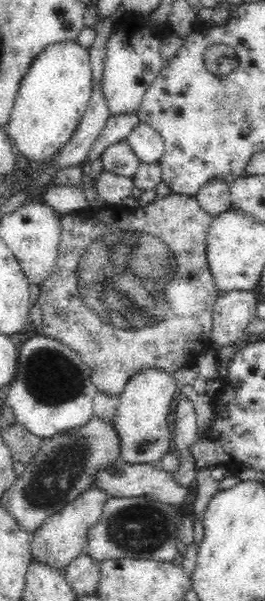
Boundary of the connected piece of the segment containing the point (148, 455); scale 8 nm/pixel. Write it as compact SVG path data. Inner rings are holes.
M143 370L130 379L123 394L118 397L119 404L112 420L112 429L119 439L120 456L129 464L156 464L172 449L167 429L167 413L177 386L173 374L163 374L158 370Z

